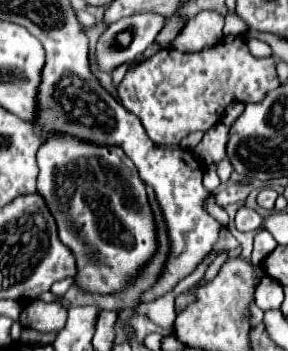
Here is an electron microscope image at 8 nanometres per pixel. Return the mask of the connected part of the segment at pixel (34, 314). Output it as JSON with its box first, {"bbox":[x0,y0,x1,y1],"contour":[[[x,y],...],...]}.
{"bbox":[19,301,67,333],"contour":[[[43,301],[31,303],[19,315],[19,323],[23,327],[31,327],[41,333],[59,333],[63,331],[65,321],[67,321],[67,309],[63,309],[57,303],[43,303]]]}

